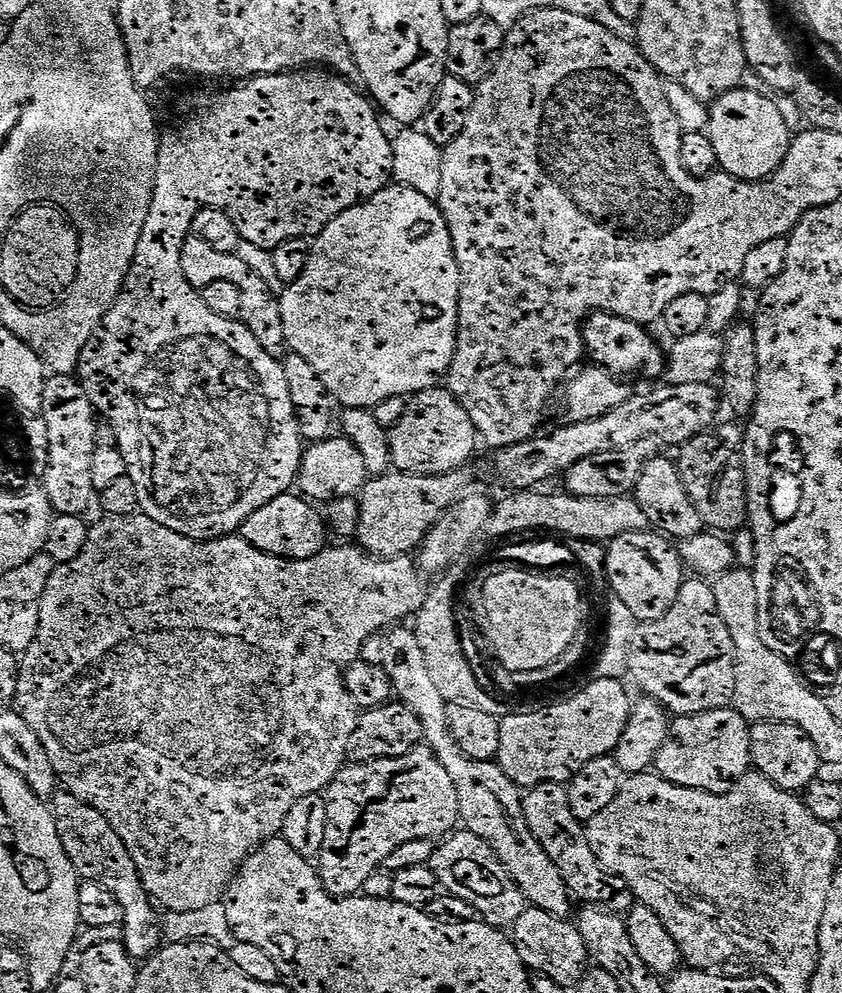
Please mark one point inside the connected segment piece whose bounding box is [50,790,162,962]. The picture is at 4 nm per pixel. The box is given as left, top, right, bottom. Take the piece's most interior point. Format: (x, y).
(93, 847)

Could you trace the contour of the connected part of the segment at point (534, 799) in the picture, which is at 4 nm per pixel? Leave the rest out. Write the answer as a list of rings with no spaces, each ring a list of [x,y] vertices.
[[[555,782],[536,784],[523,793],[522,799],[524,816],[528,820],[530,830],[534,838],[538,838],[542,850],[550,854],[550,862],[558,866],[569,893],[577,897],[590,895],[606,879],[606,873],[594,858],[594,850],[590,850],[585,825],[578,818],[574,818],[574,810],[570,810],[567,787]]]

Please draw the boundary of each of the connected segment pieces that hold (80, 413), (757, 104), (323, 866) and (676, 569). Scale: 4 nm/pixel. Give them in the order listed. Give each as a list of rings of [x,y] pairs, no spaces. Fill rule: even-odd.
[[[52,374],[44,382],[42,410],[39,415],[46,422],[48,435],[48,469],[42,481],[42,491],[52,504],[55,515],[83,517],[87,508],[94,504],[94,497],[97,495],[90,475],[90,465],[98,443],[98,413],[75,375]]]
[[[743,87],[735,88],[711,105],[707,134],[710,142],[714,142],[719,167],[739,180],[766,180],[774,175],[794,139],[786,122],[782,122],[782,114],[774,106],[771,95]]]
[[[427,746],[398,758],[371,760],[369,764],[349,763],[328,783],[323,798],[326,802],[326,842],[322,842],[318,871],[321,884],[329,890],[363,889],[366,878],[377,872],[398,846],[406,846],[406,842],[415,840],[447,837],[460,824],[458,790],[454,790],[454,782],[450,774],[446,774],[446,766],[442,766]]]
[[[645,530],[622,534],[607,545],[608,584],[612,587],[610,589],[611,595],[622,598],[622,602],[626,602],[630,614],[634,614],[634,618],[638,622],[662,618],[662,614],[666,614],[666,610],[670,610],[674,598],[678,598],[678,590],[684,585],[686,569],[680,559],[679,551],[674,547],[674,544],[672,548],[672,544],[673,541],[669,537],[655,530]]]

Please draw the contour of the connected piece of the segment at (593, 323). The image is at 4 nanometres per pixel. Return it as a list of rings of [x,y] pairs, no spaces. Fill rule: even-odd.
[[[594,312],[584,322],[584,351],[587,359],[597,368],[605,368],[617,378],[645,376],[652,380],[666,372],[666,352],[651,336],[649,329],[609,312]]]

